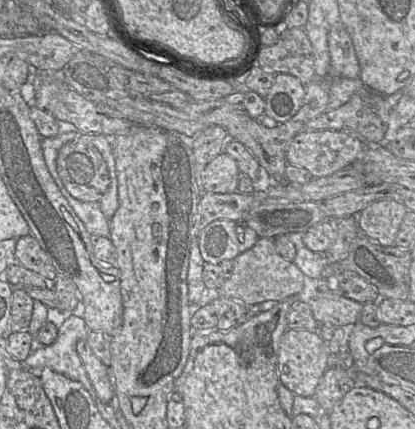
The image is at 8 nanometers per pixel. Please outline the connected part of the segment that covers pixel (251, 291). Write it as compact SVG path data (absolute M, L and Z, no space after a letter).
M259 238L254 246L232 260L232 275L217 289L219 297L238 301L246 306L263 302L281 302L288 298L296 298L307 288L307 278L293 263L282 258L275 249L274 239Z

